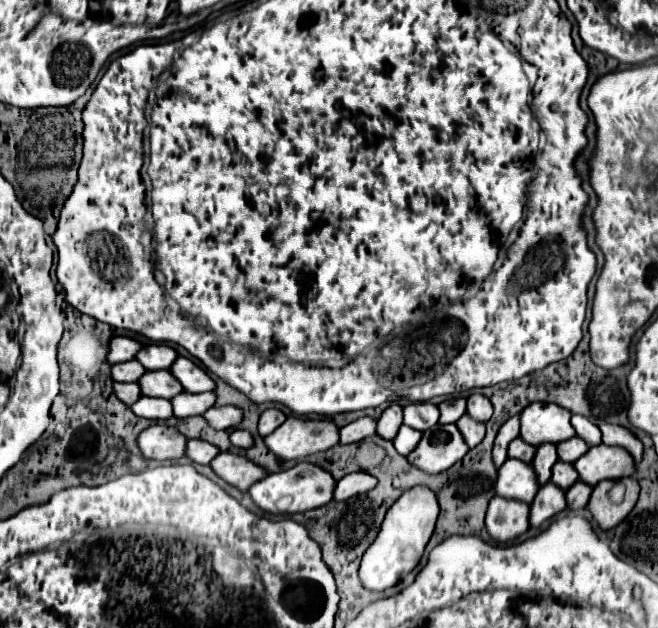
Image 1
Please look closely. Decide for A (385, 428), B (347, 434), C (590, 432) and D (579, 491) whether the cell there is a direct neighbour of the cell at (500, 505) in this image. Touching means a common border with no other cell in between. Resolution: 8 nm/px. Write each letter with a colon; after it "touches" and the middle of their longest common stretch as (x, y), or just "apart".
A: apart
B: apart
C: apart
D: apart

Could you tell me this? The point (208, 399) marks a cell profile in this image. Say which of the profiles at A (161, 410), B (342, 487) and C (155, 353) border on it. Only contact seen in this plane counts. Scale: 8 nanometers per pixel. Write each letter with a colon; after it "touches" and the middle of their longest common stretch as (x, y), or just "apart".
A: touches (171, 406)
B: apart
C: apart

